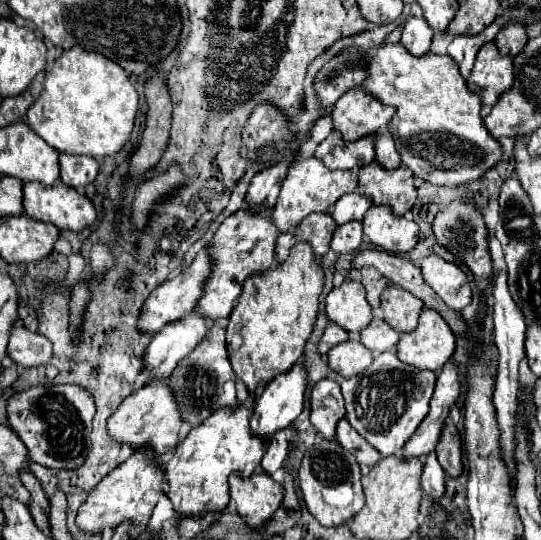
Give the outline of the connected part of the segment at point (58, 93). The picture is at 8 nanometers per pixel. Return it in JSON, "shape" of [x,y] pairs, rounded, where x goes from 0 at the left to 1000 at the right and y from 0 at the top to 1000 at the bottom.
{"shape":[[[133,85],[129,93],[118,93],[111,107],[100,111],[96,126],[85,126],[81,167],[48,207],[48,226],[85,267],[104,274],[107,281],[159,285],[185,296],[189,289],[211,289],[240,259],[251,204],[255,204],[255,170],[248,167],[237,137],[214,115],[200,111],[181,96]]]}

